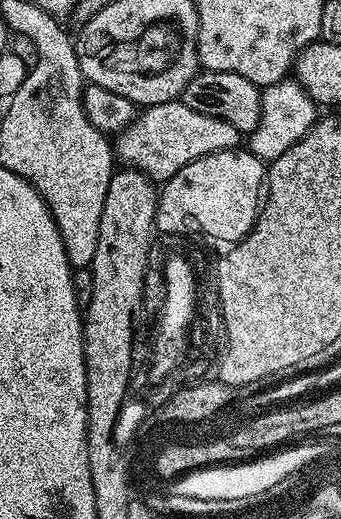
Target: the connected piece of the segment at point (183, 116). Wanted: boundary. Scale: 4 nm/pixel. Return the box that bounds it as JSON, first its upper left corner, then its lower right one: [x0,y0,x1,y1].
[116,100,240,184]

